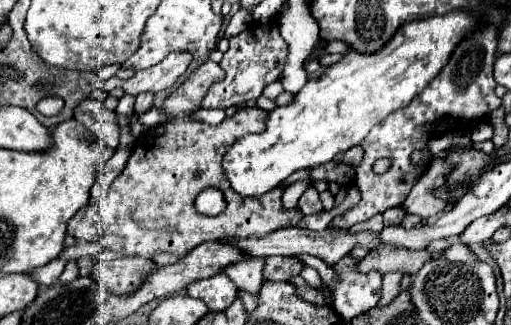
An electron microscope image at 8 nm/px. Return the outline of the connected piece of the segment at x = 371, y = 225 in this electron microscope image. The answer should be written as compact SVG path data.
M376 214L373 218L370 218L367 221L355 224L351 227L350 231L352 233L360 232L363 230L374 231L375 233L380 233L384 228L382 214Z

